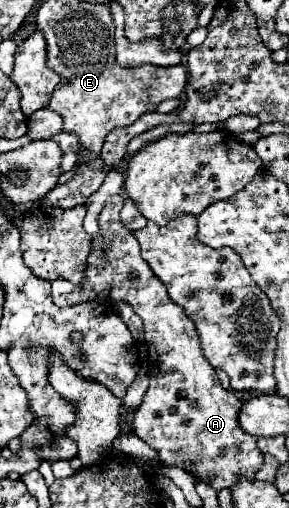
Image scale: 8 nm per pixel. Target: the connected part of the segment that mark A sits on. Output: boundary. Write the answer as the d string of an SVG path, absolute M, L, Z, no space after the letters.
M107 199L99 215L99 233L91 237L85 281L81 285L63 279L53 281L53 303L69 307L96 301L114 307L123 301L143 319L145 343L149 347L151 385L137 409L137 421L133 419L133 433L157 451L161 465L179 467L191 473L197 481L201 479L209 483L215 491L233 487L237 475L255 479L255 471L263 463L263 453L257 447L257 437L247 435L239 427L237 417L241 401L235 393L221 387L215 369L201 351L193 321L169 299L165 285L141 259L137 239L121 225L121 207L123 199Z

